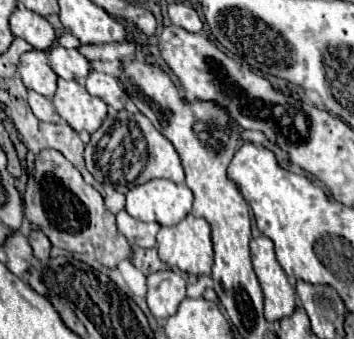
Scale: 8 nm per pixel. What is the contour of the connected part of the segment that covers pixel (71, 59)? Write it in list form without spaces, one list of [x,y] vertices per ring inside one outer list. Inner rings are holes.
[[[55,44],[49,50],[49,64],[53,68],[53,72],[65,80],[77,80],[77,82],[85,82],[85,76],[89,76],[89,72],[93,70],[91,60],[87,60],[77,48],[63,48],[59,44]]]

